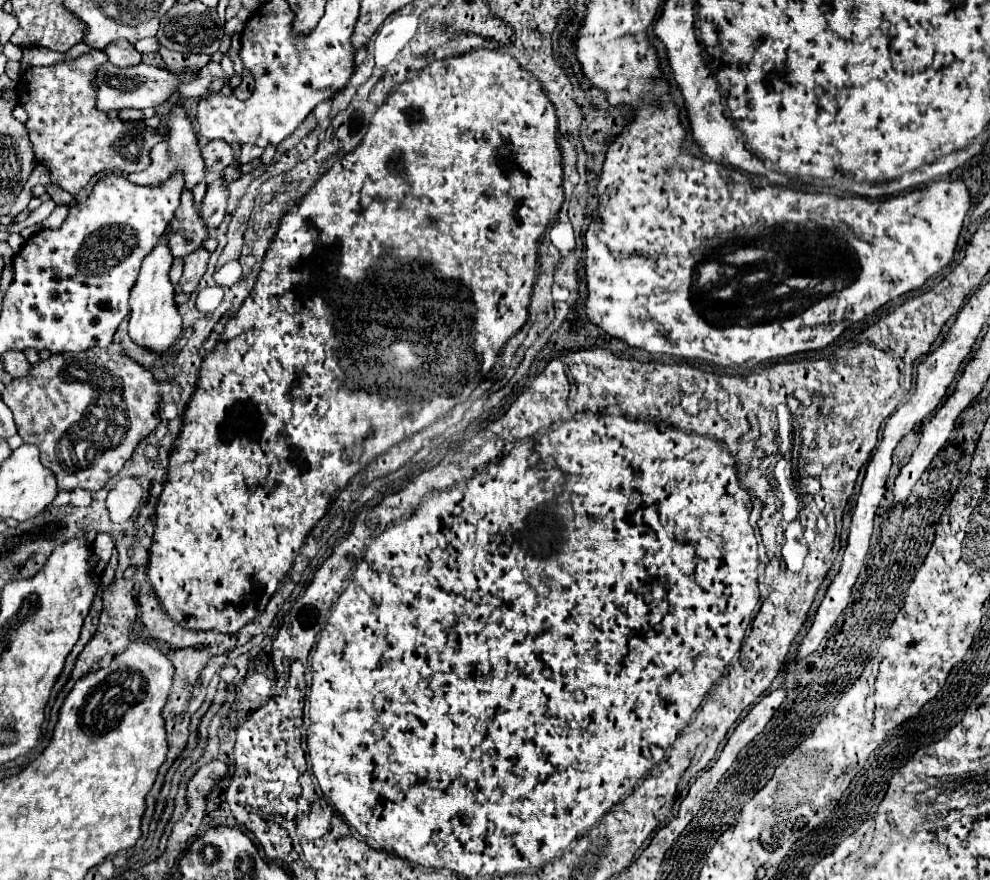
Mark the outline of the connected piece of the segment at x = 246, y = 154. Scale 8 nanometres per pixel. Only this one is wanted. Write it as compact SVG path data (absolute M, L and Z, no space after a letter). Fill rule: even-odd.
M248 144L248 146L242 146L242 150L240 150L240 156L238 156L238 160L240 160L240 164L248 164L248 162L252 162L252 160L260 158L262 154L264 154L264 148Z

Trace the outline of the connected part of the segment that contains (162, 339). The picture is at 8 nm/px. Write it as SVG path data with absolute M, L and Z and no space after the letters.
M168 226L158 244L152 248L152 252L144 258L140 276L130 290L130 338L138 342L140 346L152 348L156 352L166 352L174 340L182 334L182 316L178 312L178 306L174 302L174 286L170 282L170 266L172 266L172 252L168 246L168 232L172 228Z

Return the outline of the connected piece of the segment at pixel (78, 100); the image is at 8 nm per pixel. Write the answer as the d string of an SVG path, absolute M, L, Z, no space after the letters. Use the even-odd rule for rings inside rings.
M92 52L72 62L58 62L48 68L30 68L26 78L16 88L20 106L28 112L26 130L34 146L34 154L40 164L50 170L52 184L76 196L92 176L102 170L140 172L148 166L148 152L164 136L144 124L124 124L118 118L110 120L94 106L92 72L104 64L108 56L104 52ZM130 136L130 144L126 142Z

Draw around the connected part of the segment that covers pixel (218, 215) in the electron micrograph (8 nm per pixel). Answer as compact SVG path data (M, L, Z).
M220 176L216 182L208 186L208 192L202 200L204 222L208 222L210 230L218 228L218 224L224 220L226 206L228 206L228 190L226 190L226 180Z

